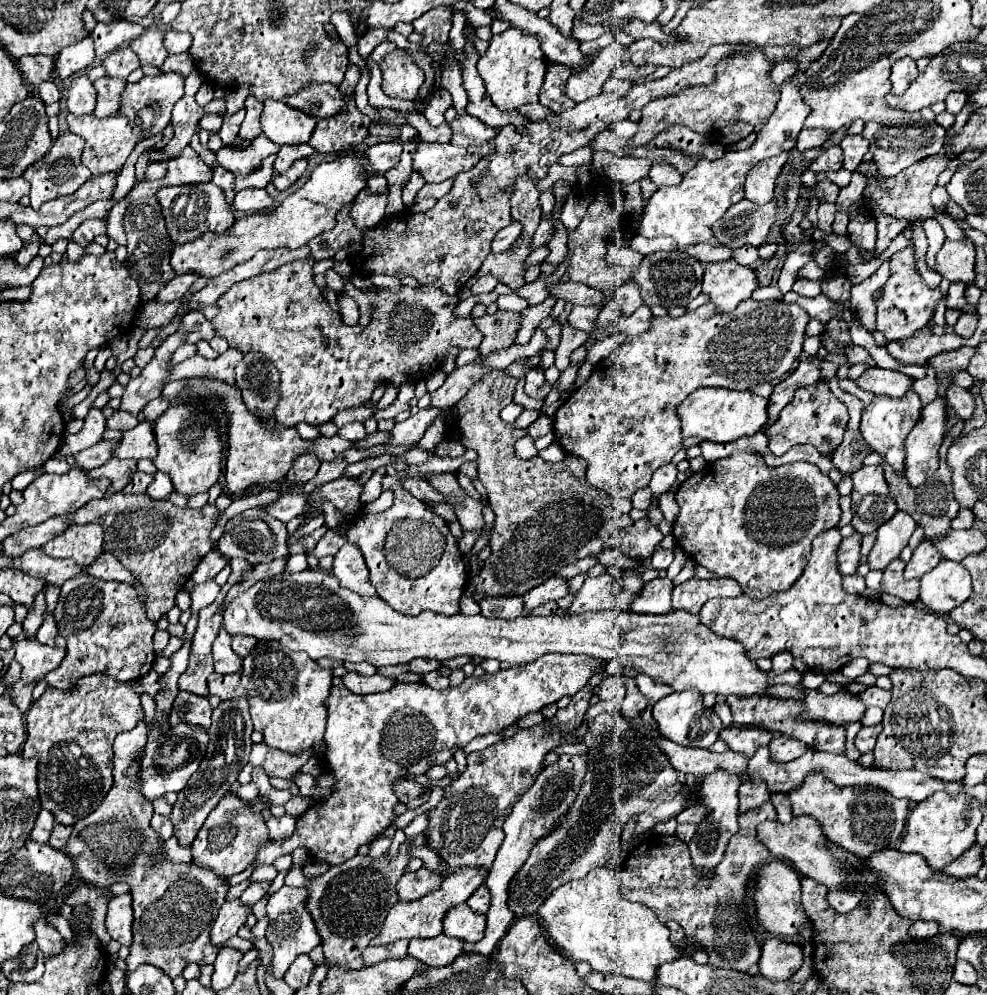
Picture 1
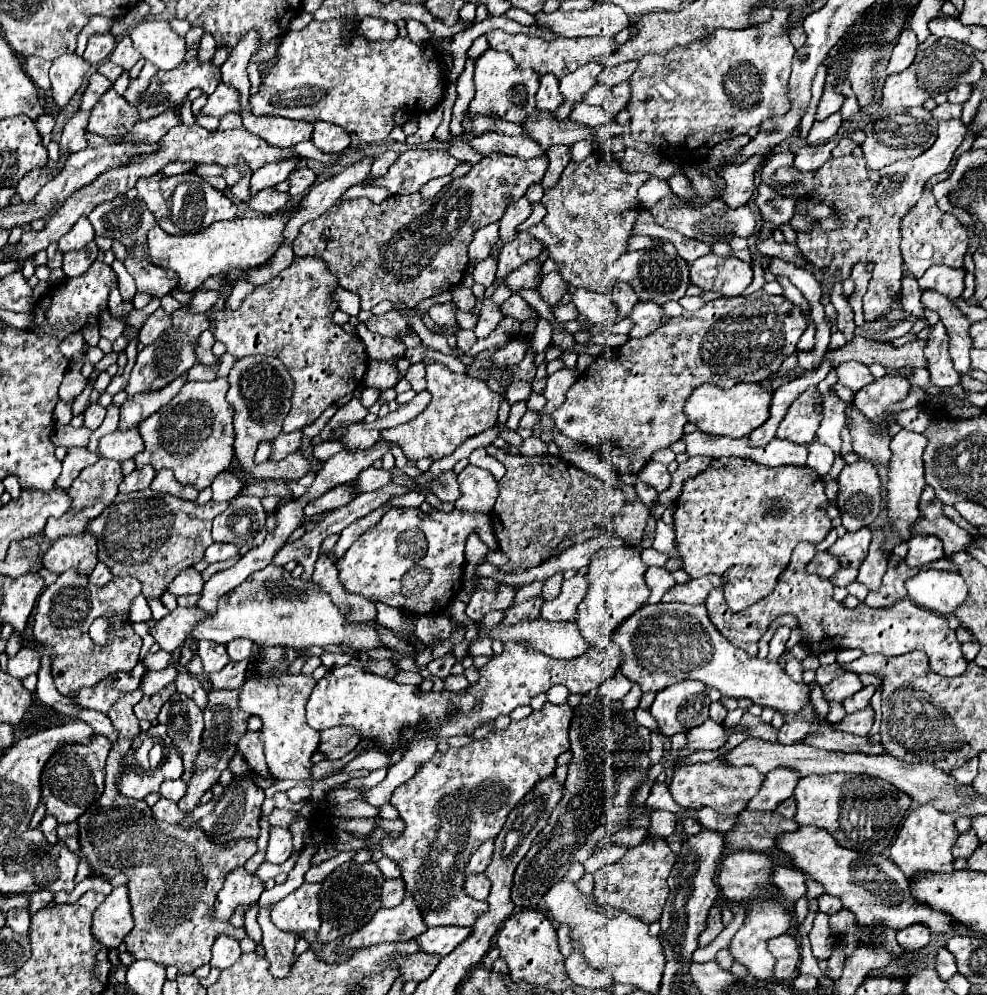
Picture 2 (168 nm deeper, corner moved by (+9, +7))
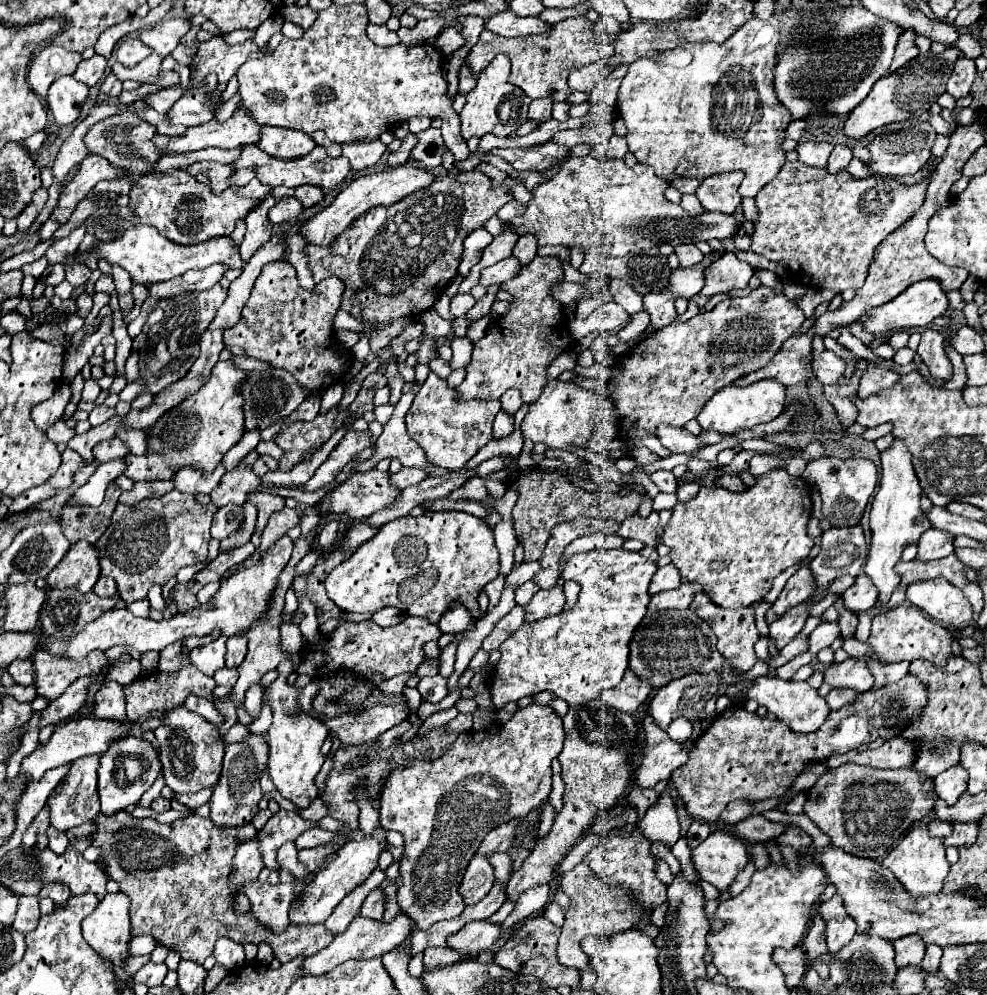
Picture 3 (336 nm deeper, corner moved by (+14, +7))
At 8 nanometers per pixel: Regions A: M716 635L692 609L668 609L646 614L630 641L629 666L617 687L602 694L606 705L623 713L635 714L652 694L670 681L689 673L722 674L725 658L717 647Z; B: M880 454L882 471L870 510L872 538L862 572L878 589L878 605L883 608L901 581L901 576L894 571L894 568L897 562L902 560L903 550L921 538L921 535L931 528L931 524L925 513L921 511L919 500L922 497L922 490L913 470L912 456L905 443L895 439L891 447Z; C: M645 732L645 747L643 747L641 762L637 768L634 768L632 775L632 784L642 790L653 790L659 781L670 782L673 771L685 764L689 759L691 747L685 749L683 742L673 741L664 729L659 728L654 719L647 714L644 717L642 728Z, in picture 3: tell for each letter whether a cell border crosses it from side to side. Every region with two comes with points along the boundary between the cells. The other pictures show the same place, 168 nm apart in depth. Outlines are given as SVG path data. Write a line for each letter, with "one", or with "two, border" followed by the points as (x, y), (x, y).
A: two, border (627, 668), (645, 678), (653, 692)
B: one
C: one

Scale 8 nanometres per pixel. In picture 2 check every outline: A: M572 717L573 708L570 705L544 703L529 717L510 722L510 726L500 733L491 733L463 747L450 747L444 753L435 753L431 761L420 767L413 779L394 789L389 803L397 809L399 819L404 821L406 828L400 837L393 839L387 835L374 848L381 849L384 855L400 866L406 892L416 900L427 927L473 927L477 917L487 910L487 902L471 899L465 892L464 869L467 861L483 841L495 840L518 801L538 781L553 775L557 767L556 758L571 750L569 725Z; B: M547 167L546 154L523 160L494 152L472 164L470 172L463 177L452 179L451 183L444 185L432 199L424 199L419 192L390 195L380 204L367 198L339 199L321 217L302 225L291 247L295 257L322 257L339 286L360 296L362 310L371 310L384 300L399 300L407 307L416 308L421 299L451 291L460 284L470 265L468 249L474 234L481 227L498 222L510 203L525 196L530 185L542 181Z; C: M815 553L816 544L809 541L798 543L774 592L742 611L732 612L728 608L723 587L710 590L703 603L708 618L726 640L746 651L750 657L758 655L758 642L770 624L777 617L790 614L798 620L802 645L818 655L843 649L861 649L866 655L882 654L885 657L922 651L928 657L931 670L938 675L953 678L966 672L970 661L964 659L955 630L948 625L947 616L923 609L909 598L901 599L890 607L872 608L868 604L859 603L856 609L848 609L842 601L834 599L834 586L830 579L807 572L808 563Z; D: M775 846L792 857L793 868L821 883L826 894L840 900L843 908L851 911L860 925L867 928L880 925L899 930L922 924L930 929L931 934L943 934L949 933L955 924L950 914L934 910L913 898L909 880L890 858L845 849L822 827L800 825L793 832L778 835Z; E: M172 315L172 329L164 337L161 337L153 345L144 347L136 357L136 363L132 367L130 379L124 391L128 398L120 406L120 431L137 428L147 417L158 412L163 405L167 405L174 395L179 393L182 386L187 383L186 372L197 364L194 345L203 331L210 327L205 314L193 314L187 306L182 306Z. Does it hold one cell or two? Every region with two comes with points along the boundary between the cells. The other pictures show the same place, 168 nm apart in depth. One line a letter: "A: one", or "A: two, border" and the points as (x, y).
A: one
B: one
C: one
D: one
E: two, border (185, 374), (177, 376), (162, 388), (152, 392), (134, 394), (128, 398)

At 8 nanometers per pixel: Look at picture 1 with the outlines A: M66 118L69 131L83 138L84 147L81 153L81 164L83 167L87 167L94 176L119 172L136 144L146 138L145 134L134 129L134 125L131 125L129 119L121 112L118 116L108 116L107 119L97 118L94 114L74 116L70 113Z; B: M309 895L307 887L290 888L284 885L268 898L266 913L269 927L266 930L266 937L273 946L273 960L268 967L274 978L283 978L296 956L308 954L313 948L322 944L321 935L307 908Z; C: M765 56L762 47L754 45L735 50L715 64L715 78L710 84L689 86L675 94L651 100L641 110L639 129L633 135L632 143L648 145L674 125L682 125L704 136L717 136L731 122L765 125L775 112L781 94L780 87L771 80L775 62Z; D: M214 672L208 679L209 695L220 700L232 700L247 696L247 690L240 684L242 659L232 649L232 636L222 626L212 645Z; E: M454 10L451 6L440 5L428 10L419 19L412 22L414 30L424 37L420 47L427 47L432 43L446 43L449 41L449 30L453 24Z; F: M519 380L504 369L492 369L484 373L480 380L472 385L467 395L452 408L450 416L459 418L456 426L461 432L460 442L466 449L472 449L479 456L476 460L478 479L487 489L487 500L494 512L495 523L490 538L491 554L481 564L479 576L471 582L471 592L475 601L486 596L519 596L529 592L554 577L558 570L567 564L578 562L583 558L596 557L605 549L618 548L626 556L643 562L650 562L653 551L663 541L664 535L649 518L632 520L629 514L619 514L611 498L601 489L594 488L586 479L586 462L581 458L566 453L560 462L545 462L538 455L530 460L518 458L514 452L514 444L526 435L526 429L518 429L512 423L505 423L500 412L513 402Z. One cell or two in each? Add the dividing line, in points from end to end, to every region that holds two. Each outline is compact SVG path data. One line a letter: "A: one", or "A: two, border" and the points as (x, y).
A: one
B: one
C: one
D: two, border (240, 671), (226, 674), (214, 672)
E: one
F: one

